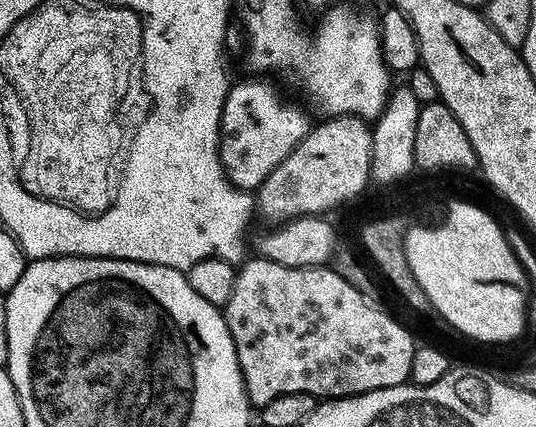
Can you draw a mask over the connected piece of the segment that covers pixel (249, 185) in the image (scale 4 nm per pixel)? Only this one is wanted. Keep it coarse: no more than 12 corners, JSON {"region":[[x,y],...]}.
{"region":[[266,78],[226,94],[218,159],[257,191],[308,130]]}

